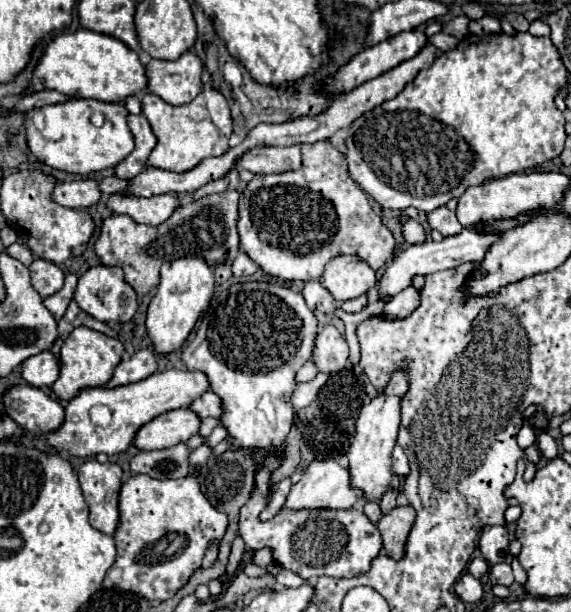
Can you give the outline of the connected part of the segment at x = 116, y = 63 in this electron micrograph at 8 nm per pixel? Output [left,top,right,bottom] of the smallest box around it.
[28,28,144,102]

